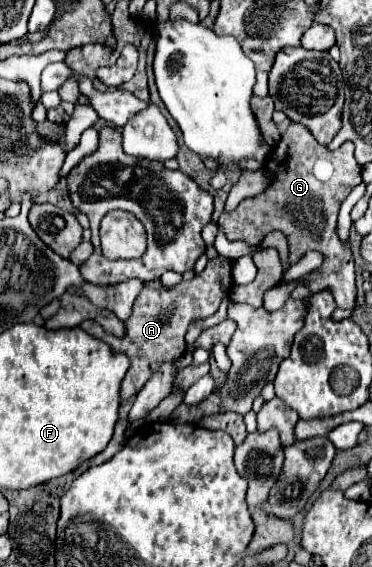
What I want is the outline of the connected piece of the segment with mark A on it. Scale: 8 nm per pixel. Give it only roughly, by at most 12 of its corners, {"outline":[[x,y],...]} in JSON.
{"outline":[[217,256],[173,288],[145,282],[123,338],[81,324],[129,356],[121,400],[163,362],[185,354],[185,330],[213,314],[233,286]]}

